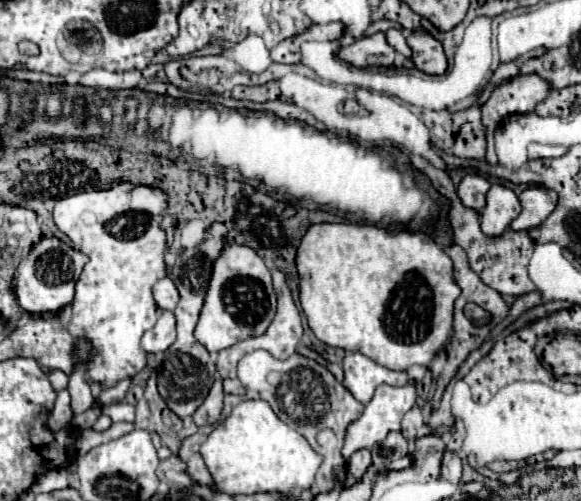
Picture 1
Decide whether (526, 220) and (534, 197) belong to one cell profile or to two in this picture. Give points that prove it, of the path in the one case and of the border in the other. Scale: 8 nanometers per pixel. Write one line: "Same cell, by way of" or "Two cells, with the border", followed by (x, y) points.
Same cell, by way of (537, 209)

